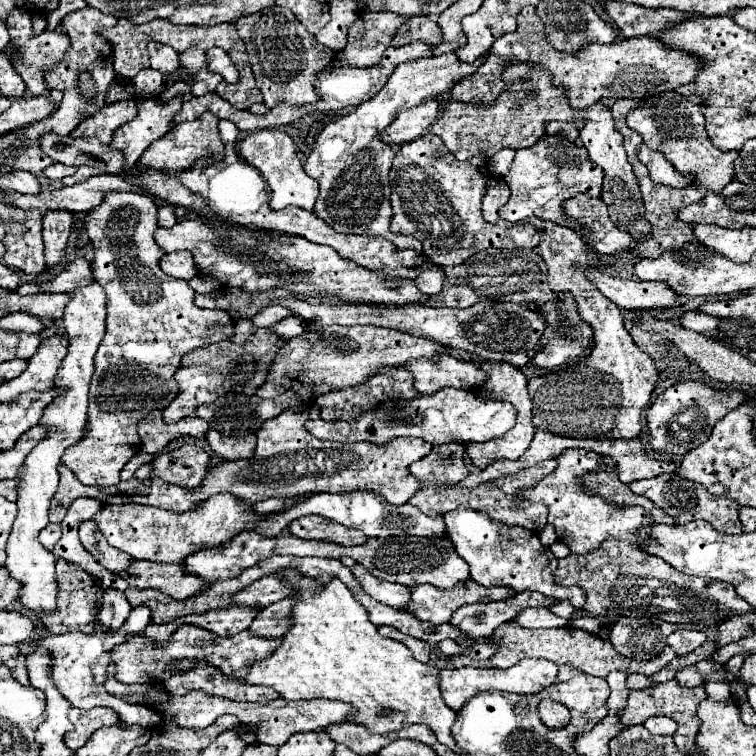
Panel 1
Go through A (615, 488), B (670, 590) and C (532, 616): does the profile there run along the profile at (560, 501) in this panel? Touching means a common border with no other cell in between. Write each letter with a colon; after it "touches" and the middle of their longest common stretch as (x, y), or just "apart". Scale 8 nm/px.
A: touches (611, 503)
B: touches (602, 544)
C: apart

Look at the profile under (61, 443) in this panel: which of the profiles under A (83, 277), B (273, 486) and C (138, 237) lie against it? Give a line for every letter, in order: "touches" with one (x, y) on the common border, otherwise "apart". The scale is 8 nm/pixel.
A: touches (82, 287)
B: touches (55, 492)
C: touches (106, 311)

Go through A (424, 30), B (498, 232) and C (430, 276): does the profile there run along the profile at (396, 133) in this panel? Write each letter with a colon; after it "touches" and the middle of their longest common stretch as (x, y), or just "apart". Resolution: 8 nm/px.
A: apart
B: touches (416, 138)
C: apart

